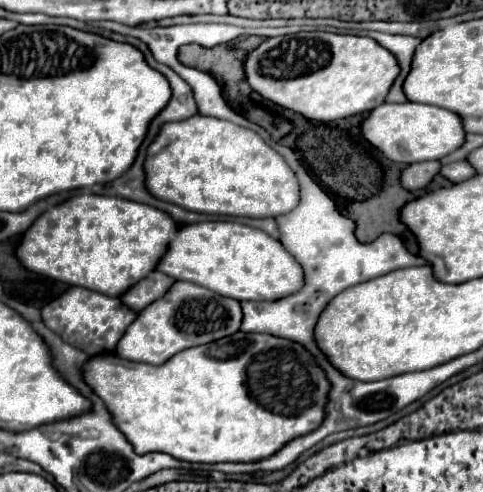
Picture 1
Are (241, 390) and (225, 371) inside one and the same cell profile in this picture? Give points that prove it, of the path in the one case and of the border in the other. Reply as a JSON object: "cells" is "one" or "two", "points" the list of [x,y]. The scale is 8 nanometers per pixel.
{"cells":"one","points":[[239,391]]}

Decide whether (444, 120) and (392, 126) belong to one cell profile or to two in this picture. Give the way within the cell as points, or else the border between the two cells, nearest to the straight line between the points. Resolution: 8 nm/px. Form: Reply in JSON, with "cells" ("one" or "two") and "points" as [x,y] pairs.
{"cells":"one","points":[[430,110],[404,127],[397,121]]}

